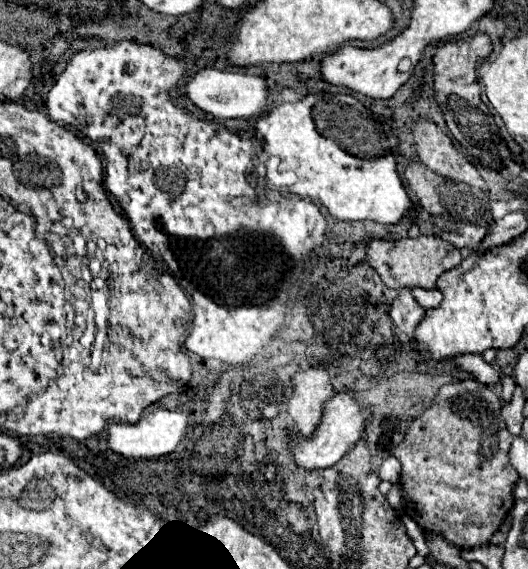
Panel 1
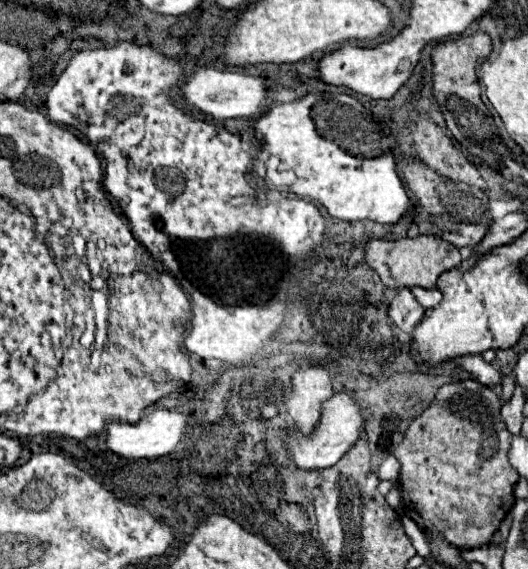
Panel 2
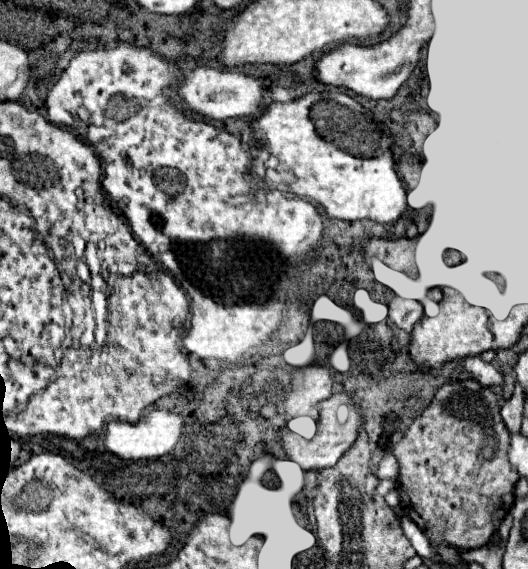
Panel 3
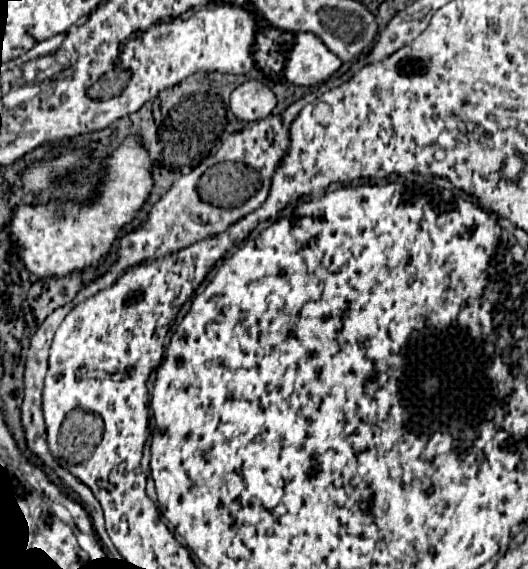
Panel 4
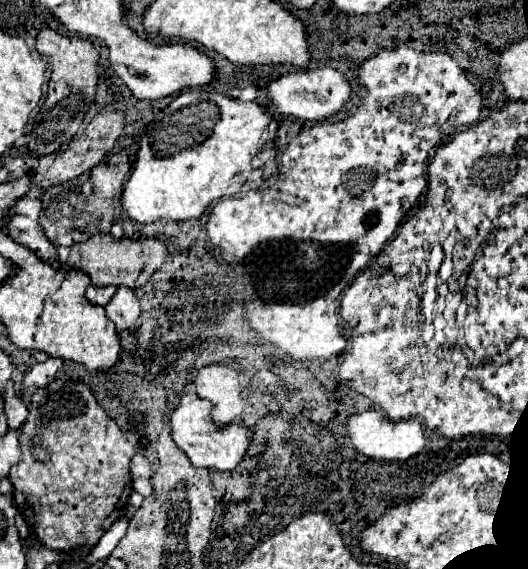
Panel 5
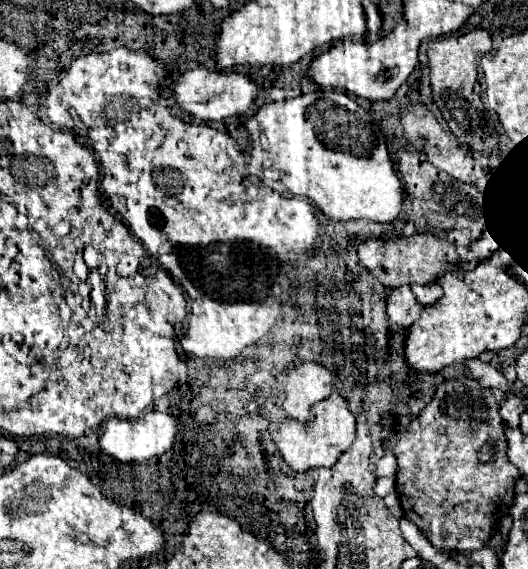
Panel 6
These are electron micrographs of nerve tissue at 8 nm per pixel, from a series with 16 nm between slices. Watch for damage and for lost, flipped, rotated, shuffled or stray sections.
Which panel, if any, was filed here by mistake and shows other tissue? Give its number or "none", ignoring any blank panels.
4

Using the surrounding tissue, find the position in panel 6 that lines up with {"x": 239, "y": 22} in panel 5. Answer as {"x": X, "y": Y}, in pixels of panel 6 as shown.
{"x": 288, "y": 22}

